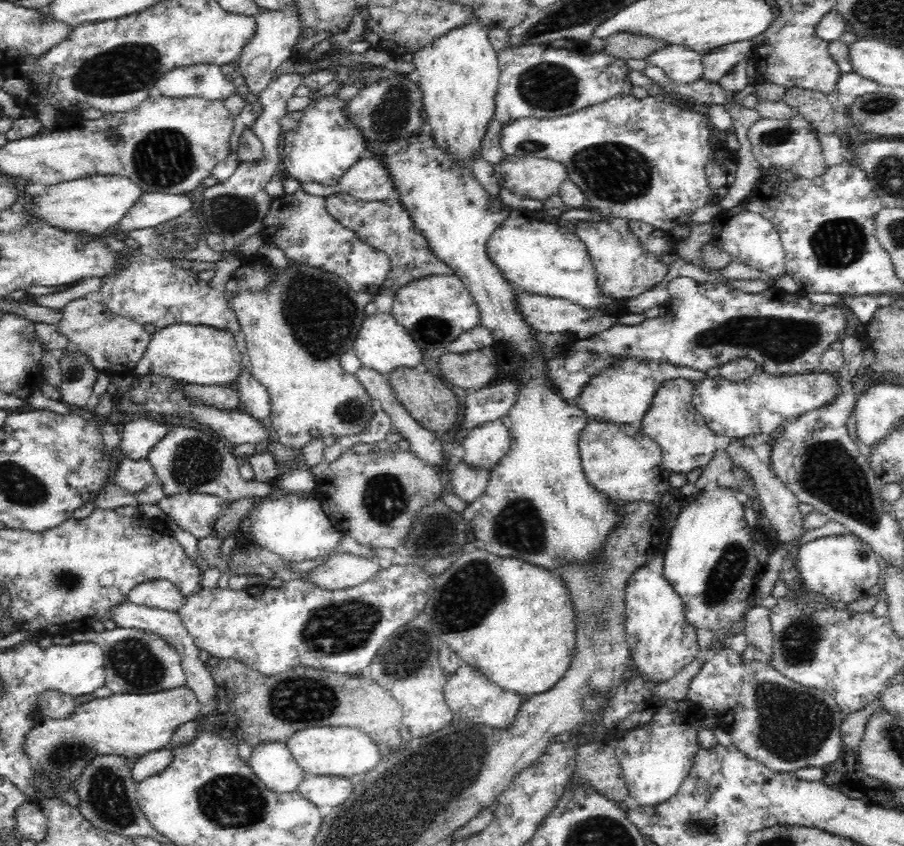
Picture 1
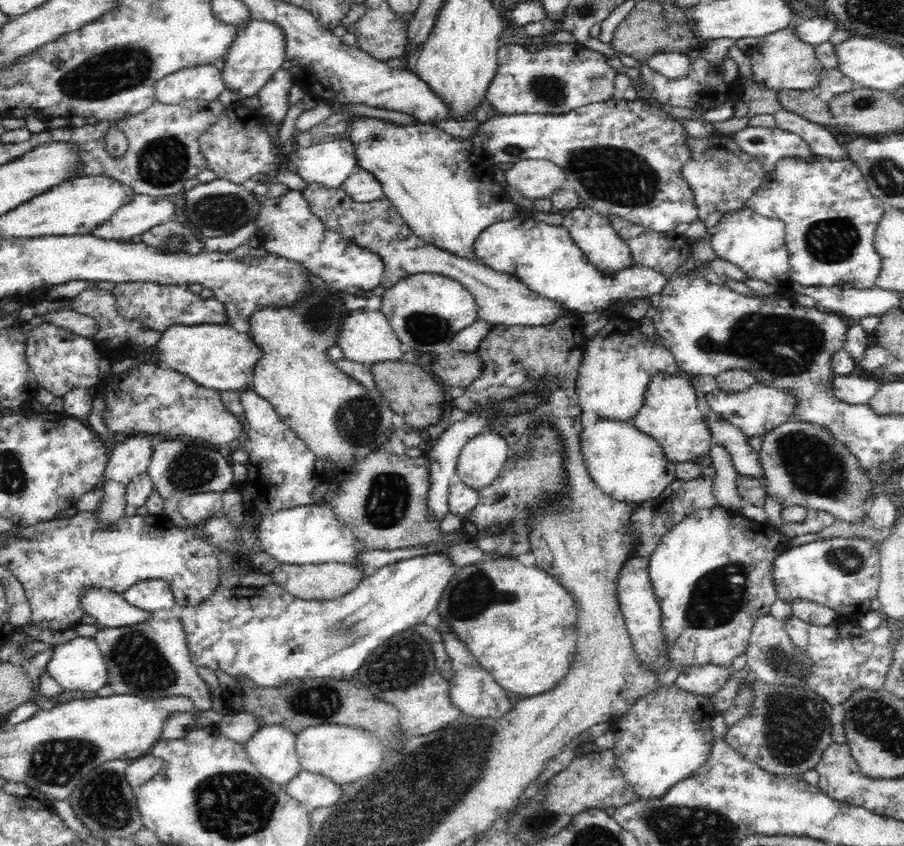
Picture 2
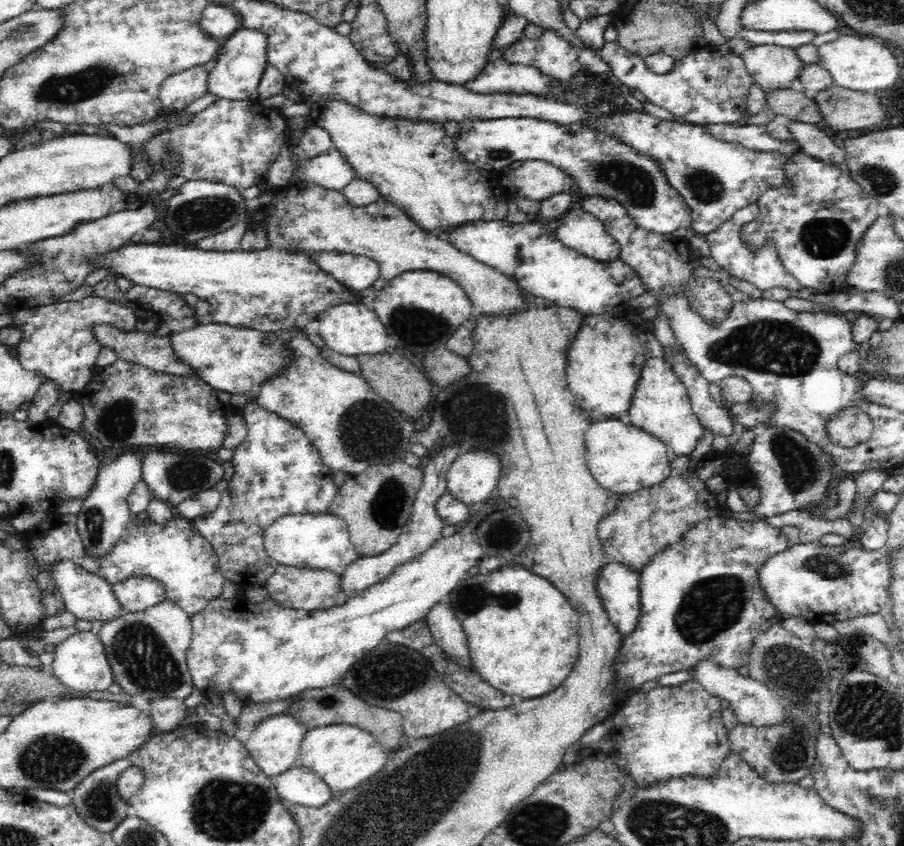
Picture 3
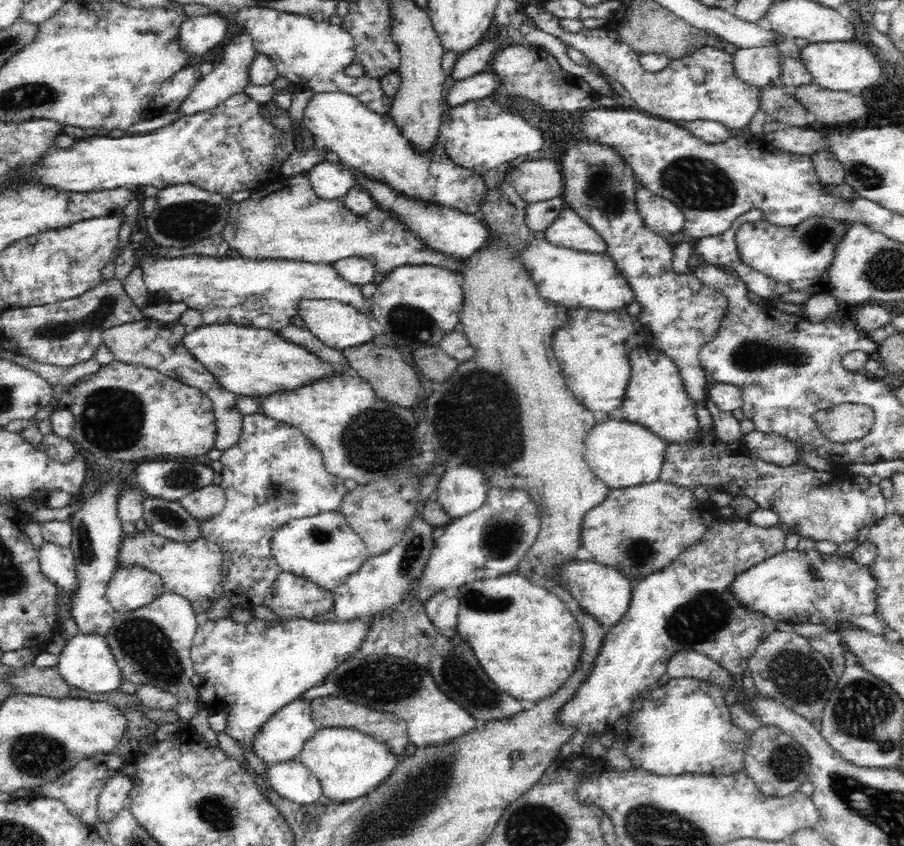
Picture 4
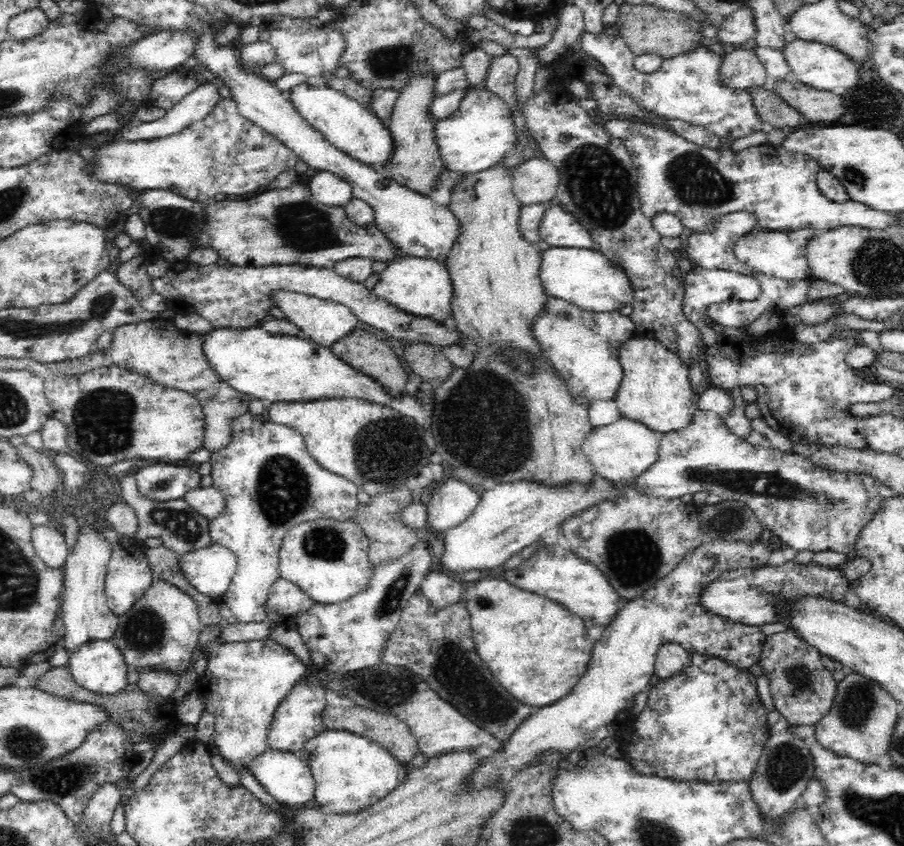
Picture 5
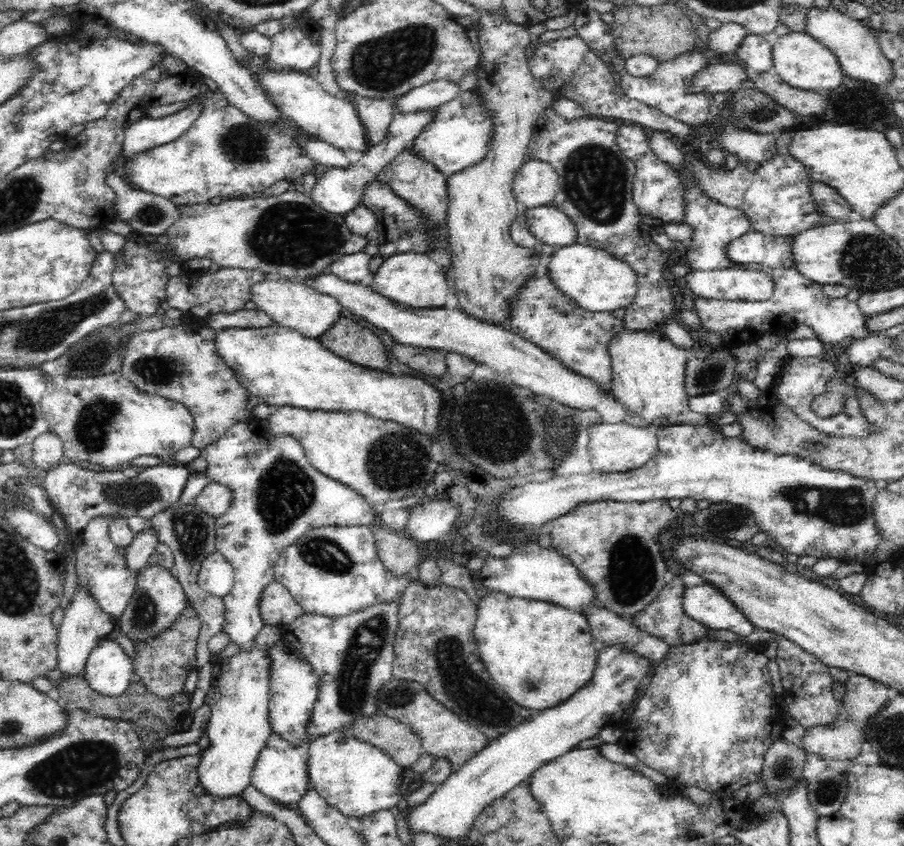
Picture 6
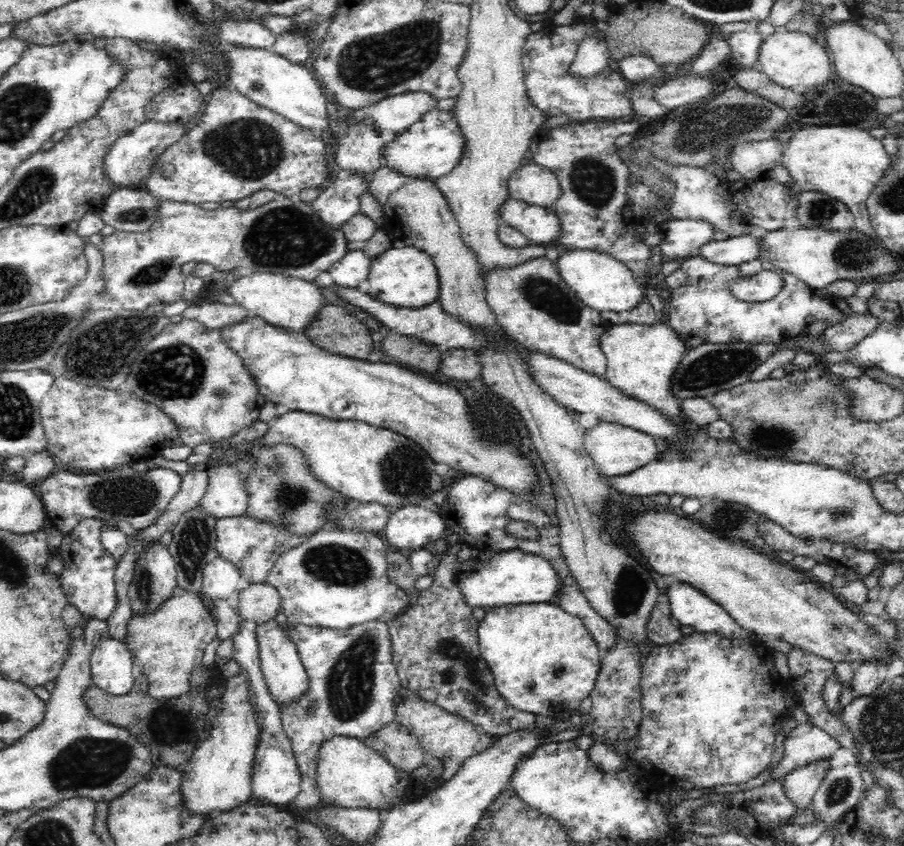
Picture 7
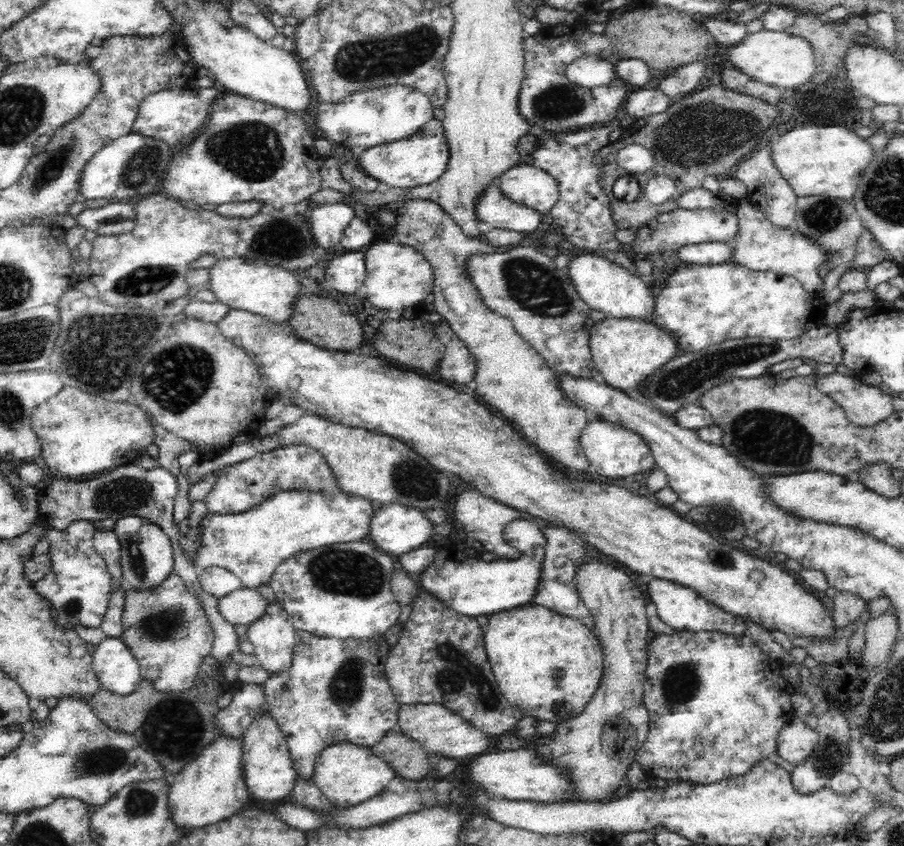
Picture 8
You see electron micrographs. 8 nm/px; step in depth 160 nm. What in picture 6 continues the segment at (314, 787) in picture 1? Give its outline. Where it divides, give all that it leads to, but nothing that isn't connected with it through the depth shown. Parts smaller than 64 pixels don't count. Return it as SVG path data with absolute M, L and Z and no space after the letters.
M272 734L266 746L260 751L260 756L252 769L251 785L268 798L279 801L281 804L298 803L306 796L310 788L307 750L306 744L295 747L277 734Z

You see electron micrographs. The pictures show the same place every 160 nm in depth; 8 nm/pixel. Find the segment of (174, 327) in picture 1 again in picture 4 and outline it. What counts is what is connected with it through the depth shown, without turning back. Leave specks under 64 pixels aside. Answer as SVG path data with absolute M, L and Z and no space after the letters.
M224 323L202 325L188 331L182 341L186 352L204 365L222 388L236 397L261 398L271 392L295 389L339 370L339 366L320 360L303 346L268 329Z

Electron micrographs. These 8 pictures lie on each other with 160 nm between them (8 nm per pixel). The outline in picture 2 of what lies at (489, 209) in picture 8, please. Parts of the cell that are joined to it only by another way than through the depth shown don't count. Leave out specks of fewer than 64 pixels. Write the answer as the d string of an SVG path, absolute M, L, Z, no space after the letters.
M589 207L572 209L563 214L561 225L570 231L576 245L582 249L592 266L595 266L604 276L615 277L622 270L637 265L634 263L630 246L612 227L610 218Z

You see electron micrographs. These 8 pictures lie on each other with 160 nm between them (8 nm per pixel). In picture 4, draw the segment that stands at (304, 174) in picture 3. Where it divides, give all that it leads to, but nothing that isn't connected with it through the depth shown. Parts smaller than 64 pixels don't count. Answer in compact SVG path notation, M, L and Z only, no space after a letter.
M324 159L309 170L307 177L319 198L344 198L357 184L356 173L340 160Z

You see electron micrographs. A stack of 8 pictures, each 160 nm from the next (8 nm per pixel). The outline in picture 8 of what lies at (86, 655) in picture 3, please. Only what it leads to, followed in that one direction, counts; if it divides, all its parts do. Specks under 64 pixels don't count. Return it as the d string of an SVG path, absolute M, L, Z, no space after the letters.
M121 638L103 639L92 656L93 670L102 689L120 696L136 690L142 680L140 666Z

